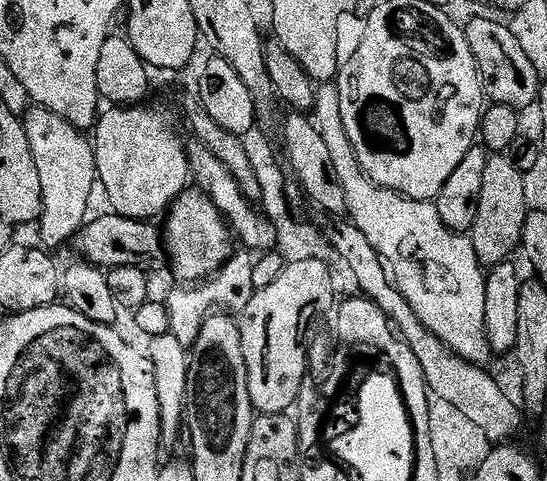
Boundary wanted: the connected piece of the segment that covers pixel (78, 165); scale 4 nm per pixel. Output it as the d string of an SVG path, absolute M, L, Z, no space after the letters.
M31 108L24 115L28 144L32 148L32 160L36 160L36 172L40 172L42 189L41 245L62 246L77 235L88 222L90 197L96 190L98 179L97 160L91 139L68 120L56 116L56 112Z

